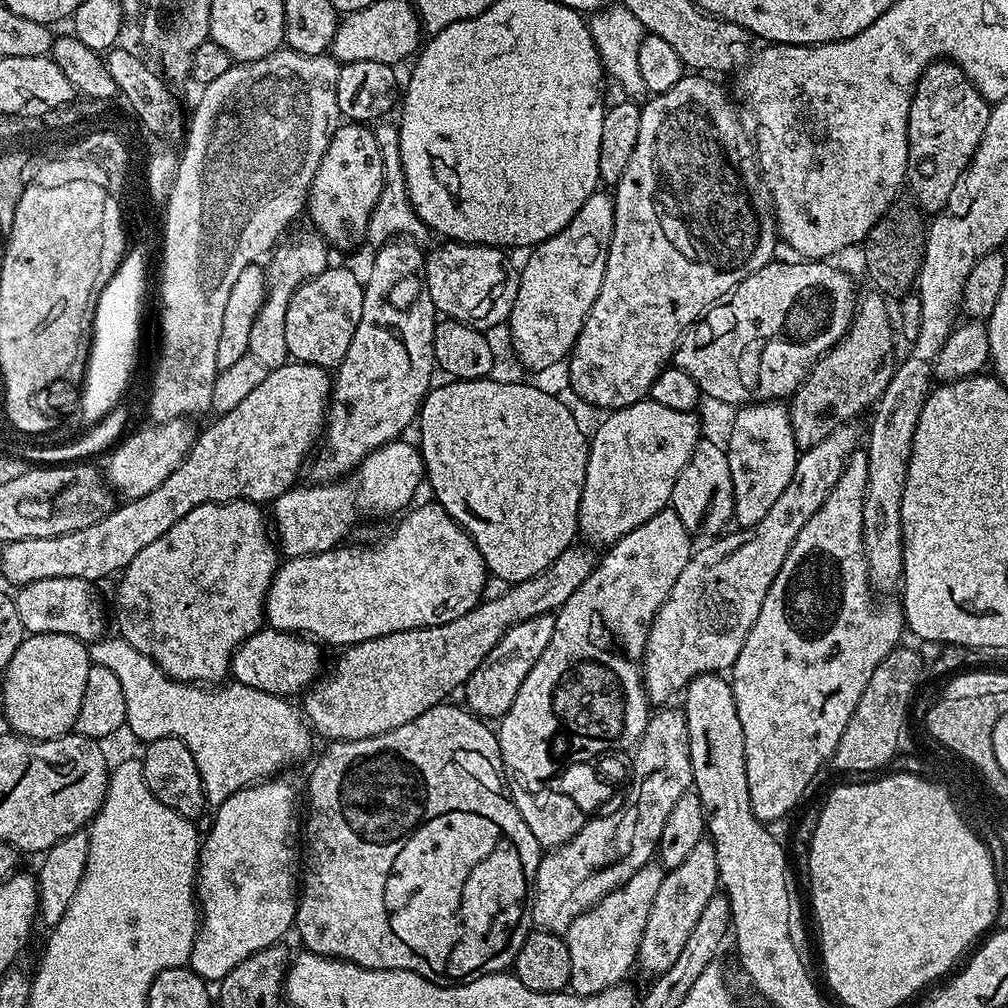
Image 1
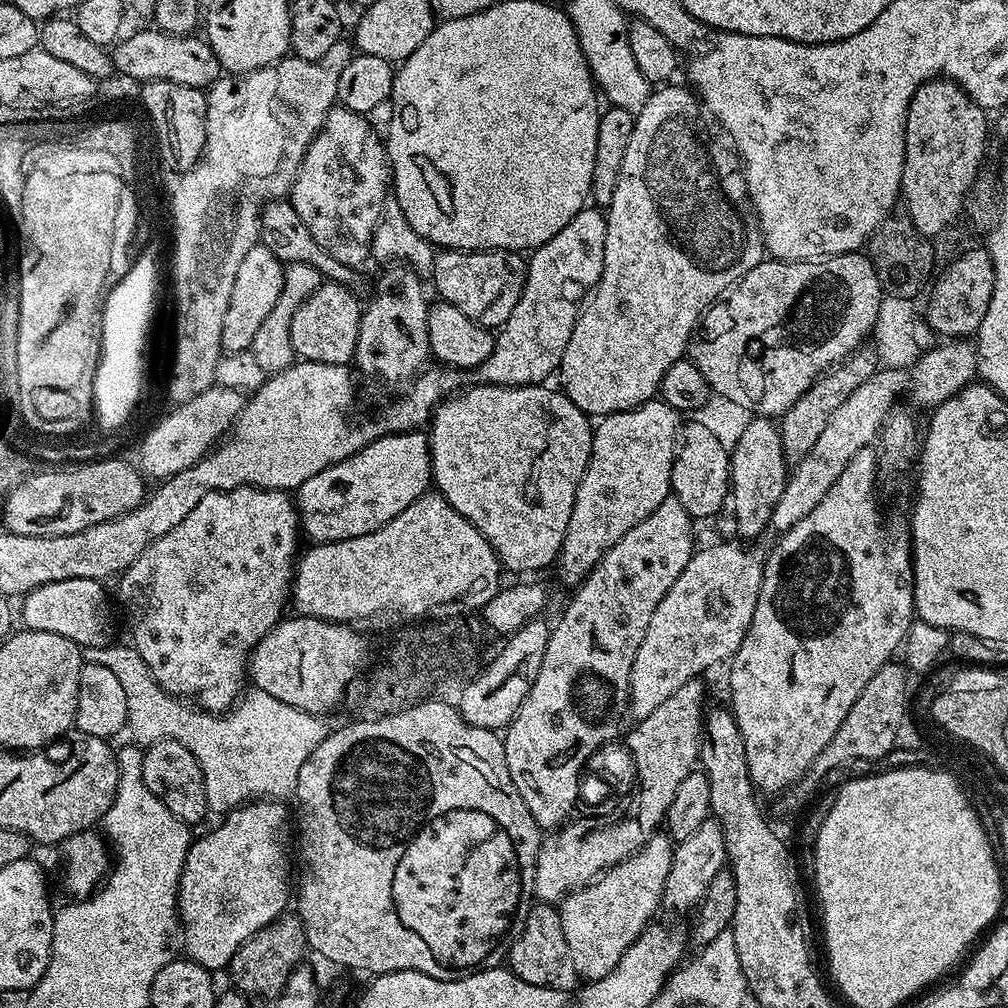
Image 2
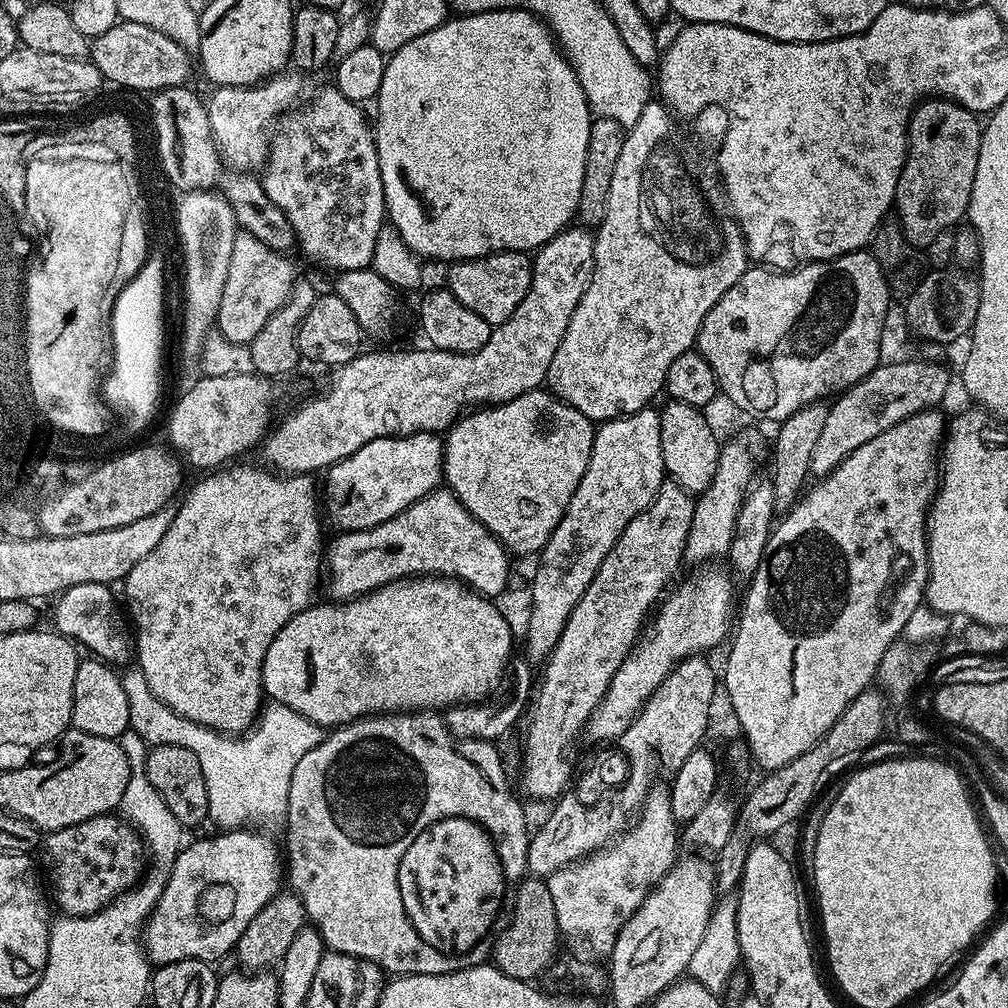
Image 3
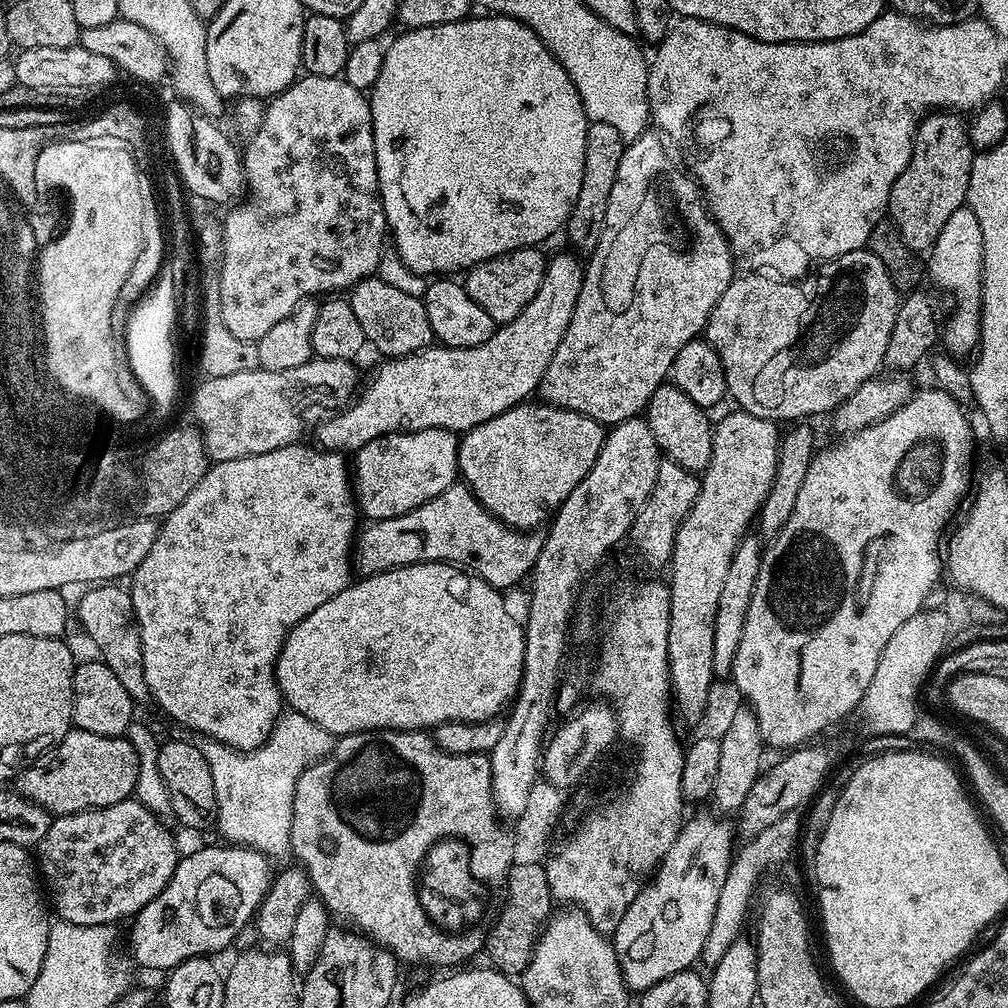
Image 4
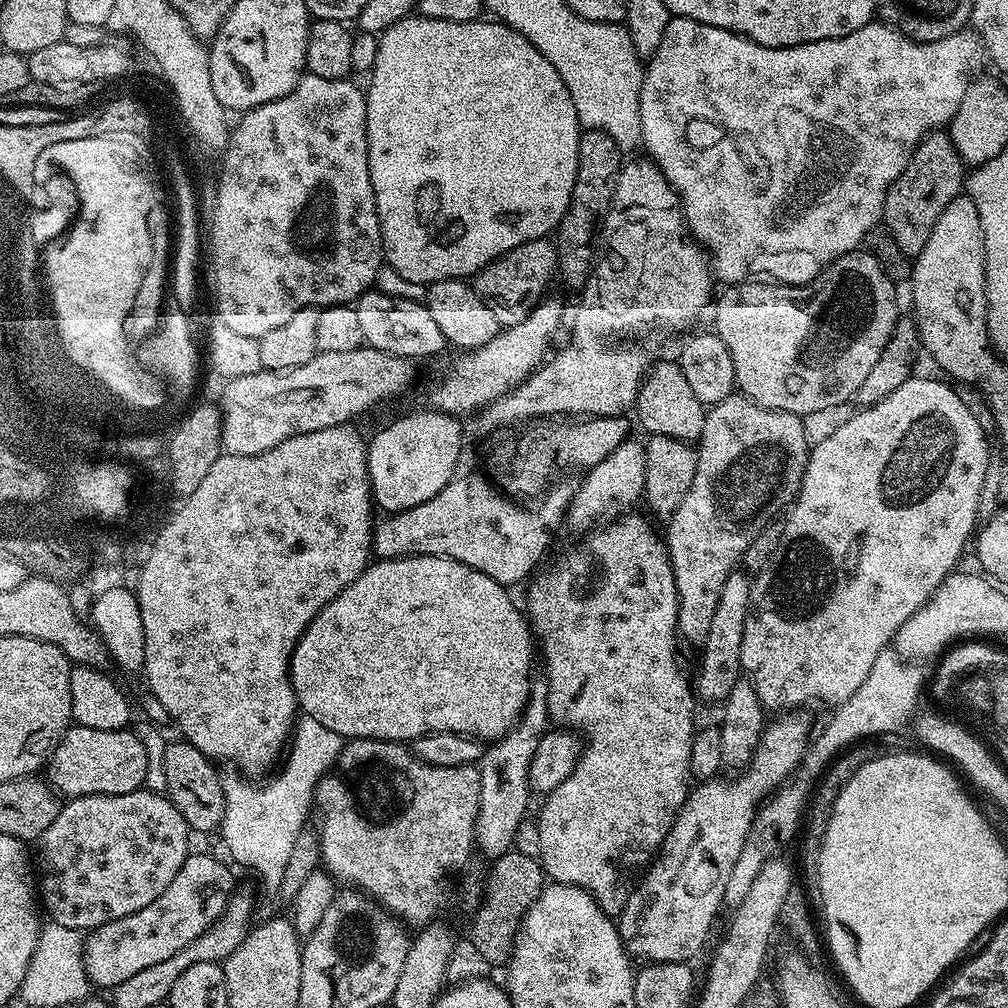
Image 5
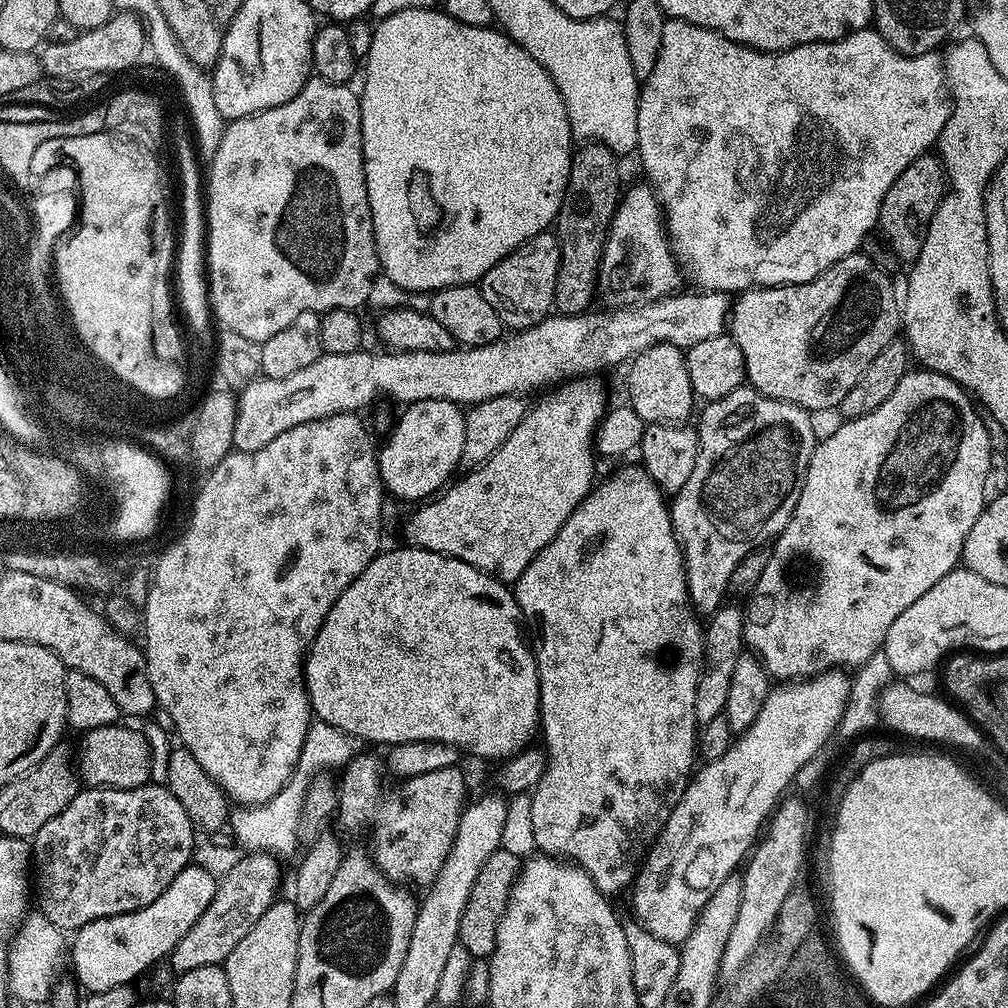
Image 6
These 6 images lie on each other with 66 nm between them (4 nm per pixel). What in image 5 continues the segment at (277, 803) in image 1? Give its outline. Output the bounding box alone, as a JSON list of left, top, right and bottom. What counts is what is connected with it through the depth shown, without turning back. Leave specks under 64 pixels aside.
[82,855,233,990]

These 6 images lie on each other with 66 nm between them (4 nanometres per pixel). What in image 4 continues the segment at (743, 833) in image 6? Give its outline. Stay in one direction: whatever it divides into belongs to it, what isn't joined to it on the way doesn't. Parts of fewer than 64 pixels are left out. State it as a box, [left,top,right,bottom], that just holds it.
[610,812,734,993]

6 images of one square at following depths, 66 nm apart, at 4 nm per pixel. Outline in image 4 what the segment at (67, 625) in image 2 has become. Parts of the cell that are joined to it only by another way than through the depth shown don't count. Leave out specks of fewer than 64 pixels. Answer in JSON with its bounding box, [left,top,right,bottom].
[74,582,153,705]

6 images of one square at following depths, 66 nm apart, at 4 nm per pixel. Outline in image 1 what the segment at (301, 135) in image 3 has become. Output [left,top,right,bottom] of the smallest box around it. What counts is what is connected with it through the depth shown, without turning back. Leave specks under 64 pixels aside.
[306,122,384,249]

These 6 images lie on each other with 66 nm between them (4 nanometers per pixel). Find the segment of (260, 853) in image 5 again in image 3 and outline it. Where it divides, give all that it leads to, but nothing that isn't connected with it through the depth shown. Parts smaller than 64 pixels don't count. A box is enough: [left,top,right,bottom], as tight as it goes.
[120,666,325,830]

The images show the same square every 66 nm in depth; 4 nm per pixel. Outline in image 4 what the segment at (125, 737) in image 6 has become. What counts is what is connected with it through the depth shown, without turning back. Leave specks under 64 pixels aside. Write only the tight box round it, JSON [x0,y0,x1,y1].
[14,727,140,817]

